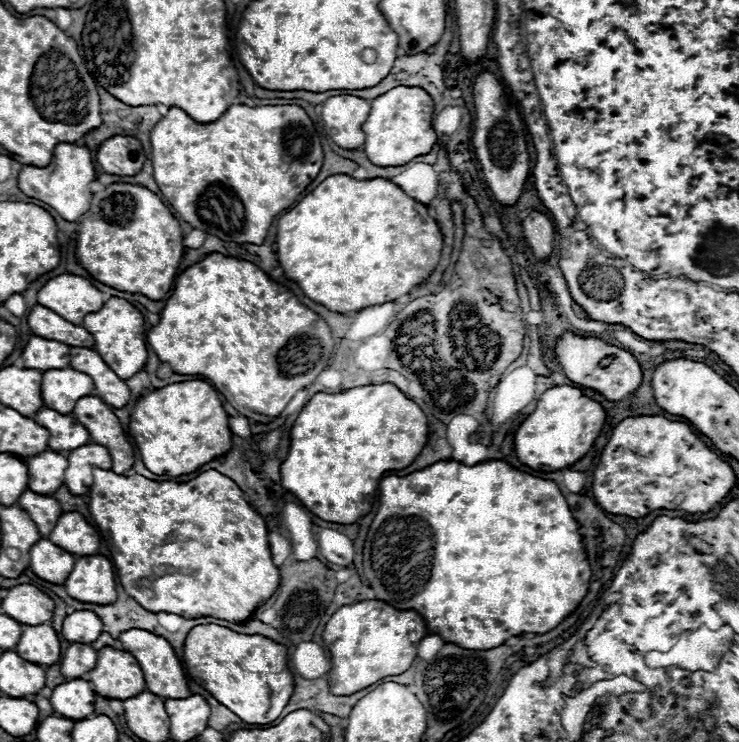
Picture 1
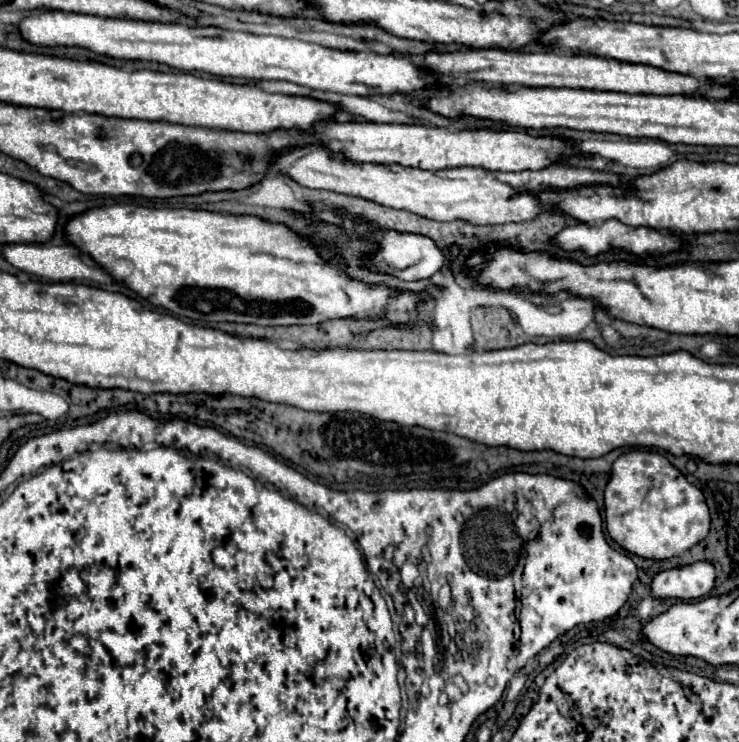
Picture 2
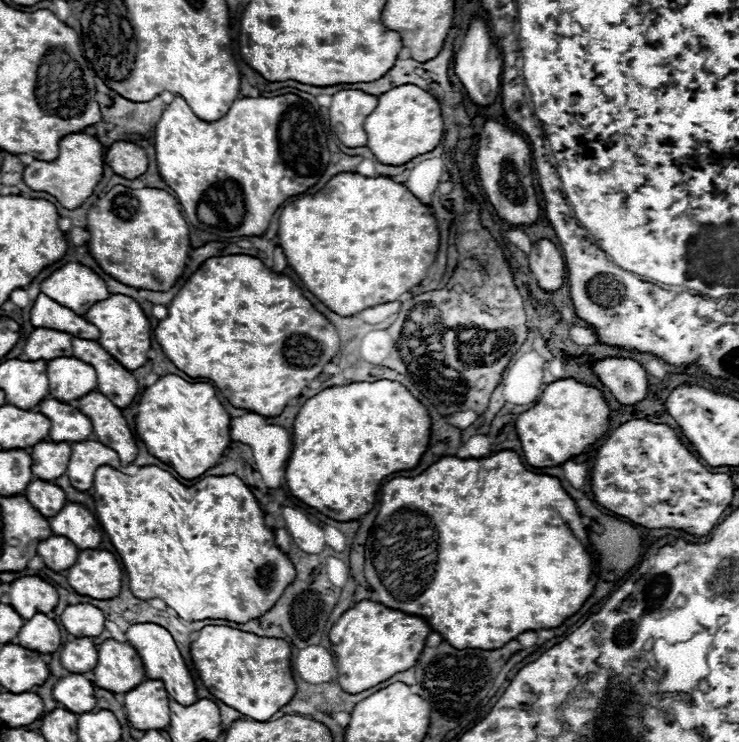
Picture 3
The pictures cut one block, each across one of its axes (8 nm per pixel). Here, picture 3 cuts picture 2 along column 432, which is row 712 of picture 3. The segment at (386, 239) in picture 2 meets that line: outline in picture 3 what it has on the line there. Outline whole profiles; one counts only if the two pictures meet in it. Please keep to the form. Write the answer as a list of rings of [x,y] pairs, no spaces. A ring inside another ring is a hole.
[[[204,626],[190,644],[190,654],[204,686],[250,720],[270,720],[296,694],[290,666],[292,650],[280,638],[264,638],[228,626]]]

